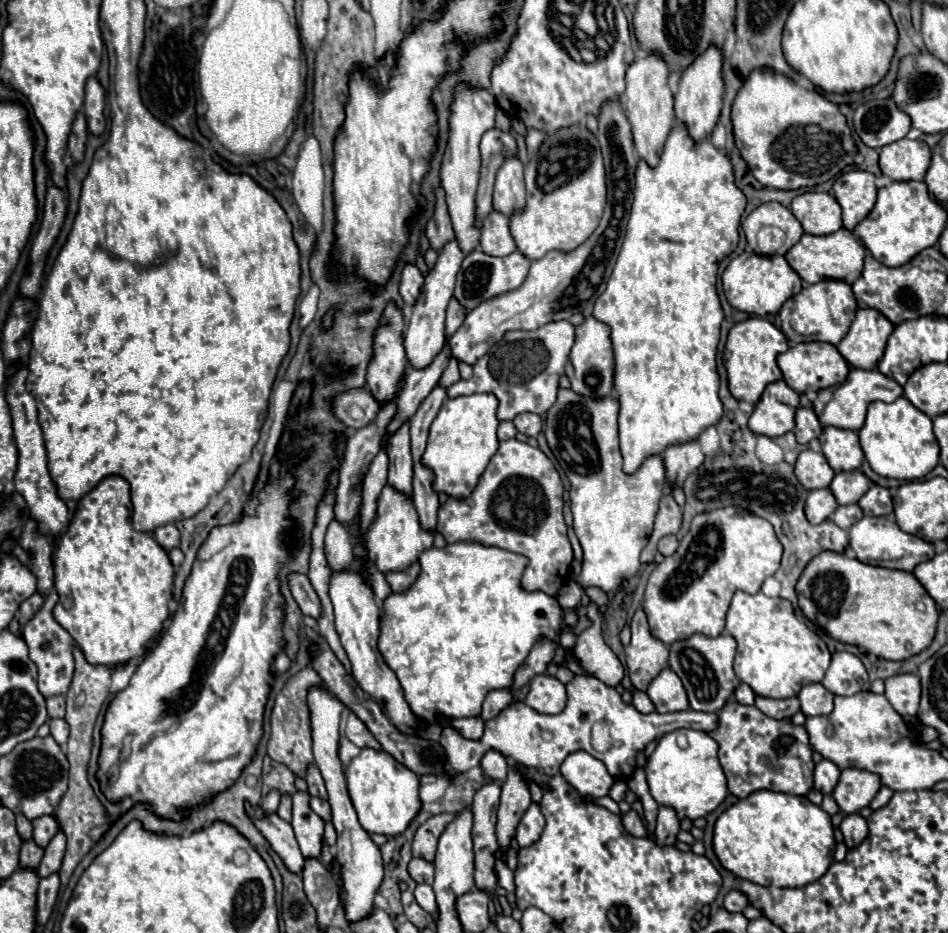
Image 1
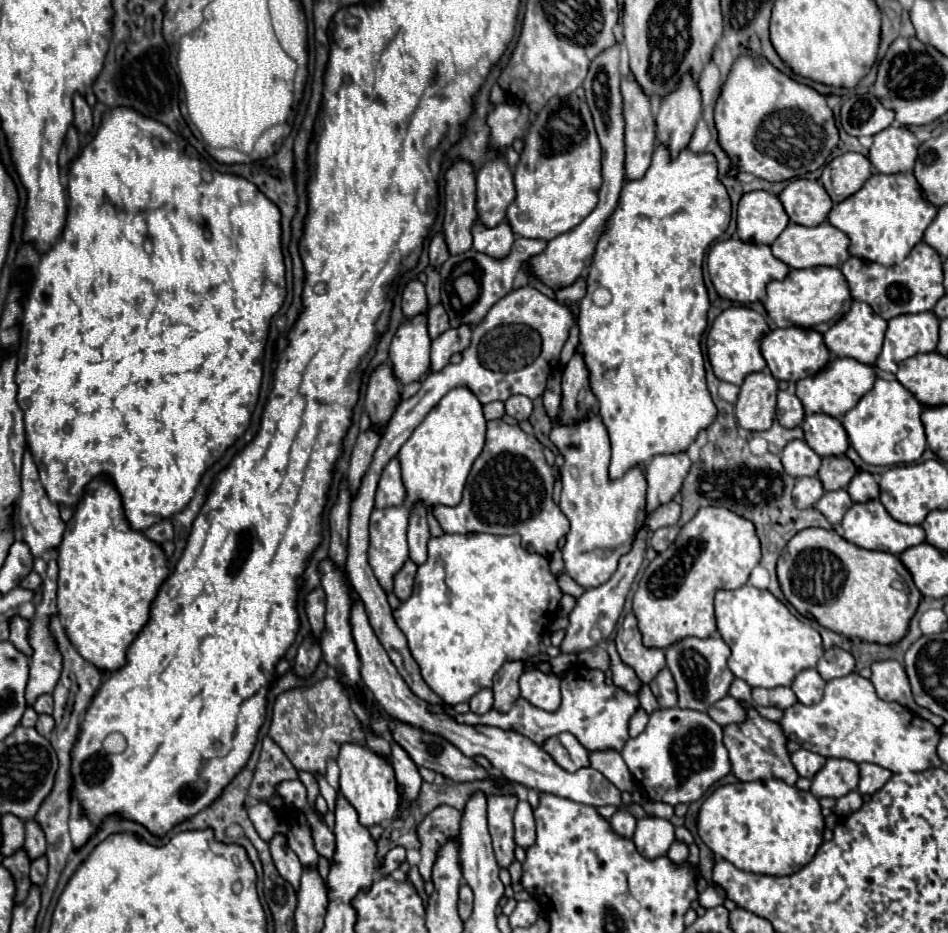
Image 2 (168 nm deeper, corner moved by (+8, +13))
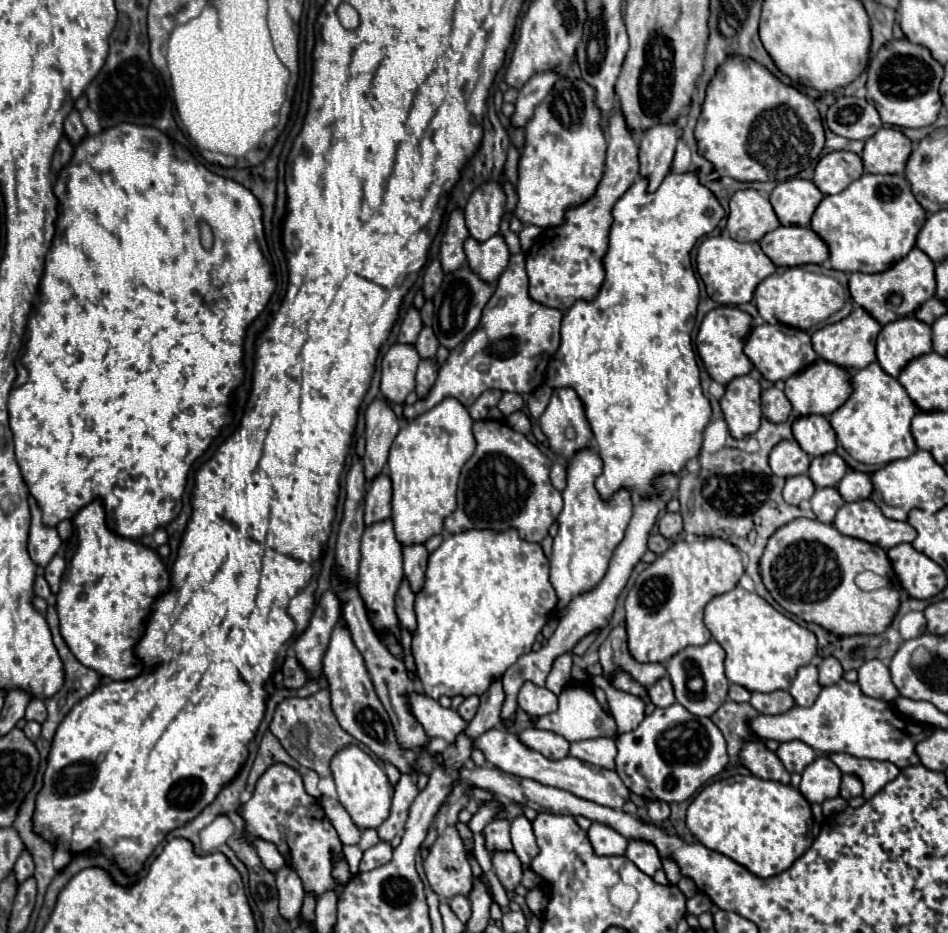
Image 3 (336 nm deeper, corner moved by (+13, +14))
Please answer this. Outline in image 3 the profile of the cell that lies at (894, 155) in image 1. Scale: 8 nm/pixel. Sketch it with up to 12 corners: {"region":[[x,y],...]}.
{"region":[[897,128],[867,138],[863,166],[871,174],[903,174],[911,140]]}

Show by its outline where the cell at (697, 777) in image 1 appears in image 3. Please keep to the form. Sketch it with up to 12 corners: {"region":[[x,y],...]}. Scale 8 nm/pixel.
{"region":[[677,702],[619,734],[615,772],[683,802],[729,764],[721,730]]}

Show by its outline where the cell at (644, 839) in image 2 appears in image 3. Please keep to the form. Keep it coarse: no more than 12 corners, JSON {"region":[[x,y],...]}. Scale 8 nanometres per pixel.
{"region":[[629,840],[625,856],[649,876],[661,868],[659,850]]}

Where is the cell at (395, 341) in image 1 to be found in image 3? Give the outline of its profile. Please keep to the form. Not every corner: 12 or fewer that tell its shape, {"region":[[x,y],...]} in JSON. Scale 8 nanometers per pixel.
{"region":[[385,398],[365,410],[367,482],[385,468],[401,422]]}

